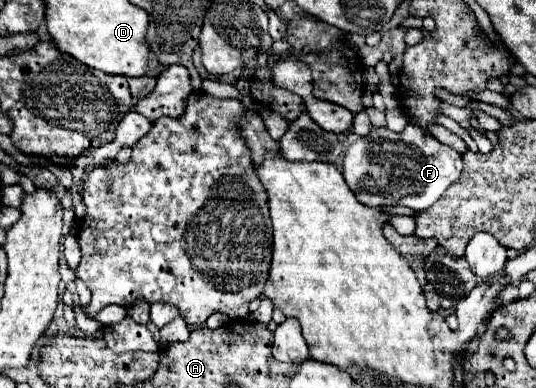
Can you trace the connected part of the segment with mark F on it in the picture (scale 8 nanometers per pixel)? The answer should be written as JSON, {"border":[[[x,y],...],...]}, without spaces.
{"border":[[[407,123],[401,133],[387,127],[371,127],[369,135],[349,145],[343,161],[343,177],[361,203],[369,207],[405,205],[415,211],[429,209],[459,179],[461,169],[461,155],[453,147],[439,143],[433,135],[425,135],[413,123]]]}

